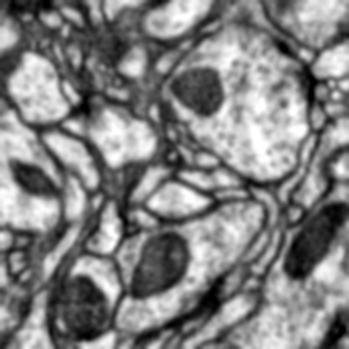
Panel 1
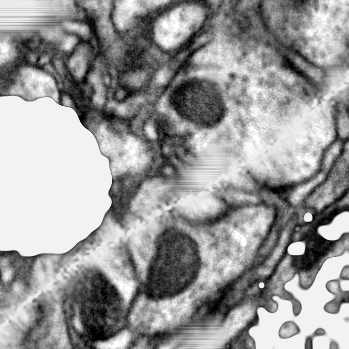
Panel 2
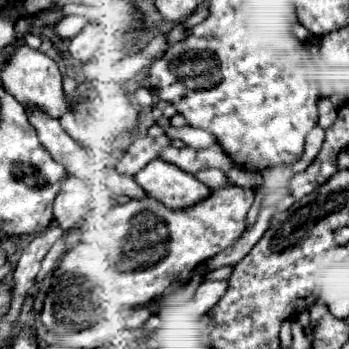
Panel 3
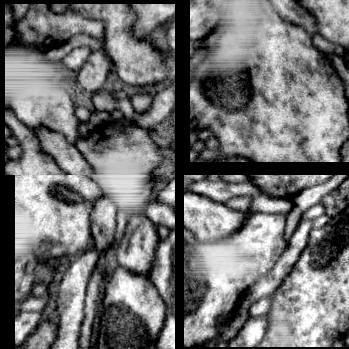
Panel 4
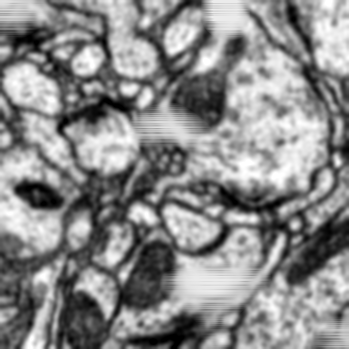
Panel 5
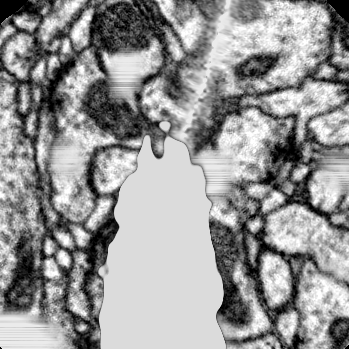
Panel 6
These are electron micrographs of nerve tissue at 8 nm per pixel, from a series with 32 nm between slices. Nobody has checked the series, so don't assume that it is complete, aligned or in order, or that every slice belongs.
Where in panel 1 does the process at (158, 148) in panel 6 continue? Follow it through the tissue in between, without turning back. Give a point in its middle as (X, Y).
(138, 217)

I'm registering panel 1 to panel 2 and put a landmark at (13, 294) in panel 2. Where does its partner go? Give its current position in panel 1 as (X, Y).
(17, 283)

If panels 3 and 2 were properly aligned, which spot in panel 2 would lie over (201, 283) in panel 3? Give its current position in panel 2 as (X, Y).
(230, 307)

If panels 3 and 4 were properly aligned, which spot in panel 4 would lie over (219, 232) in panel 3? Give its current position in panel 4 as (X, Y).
(256, 257)

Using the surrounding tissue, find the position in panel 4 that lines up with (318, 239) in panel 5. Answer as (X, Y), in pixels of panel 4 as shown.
(342, 220)

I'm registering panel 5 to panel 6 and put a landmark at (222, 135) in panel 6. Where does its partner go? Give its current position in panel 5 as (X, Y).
(120, 168)

